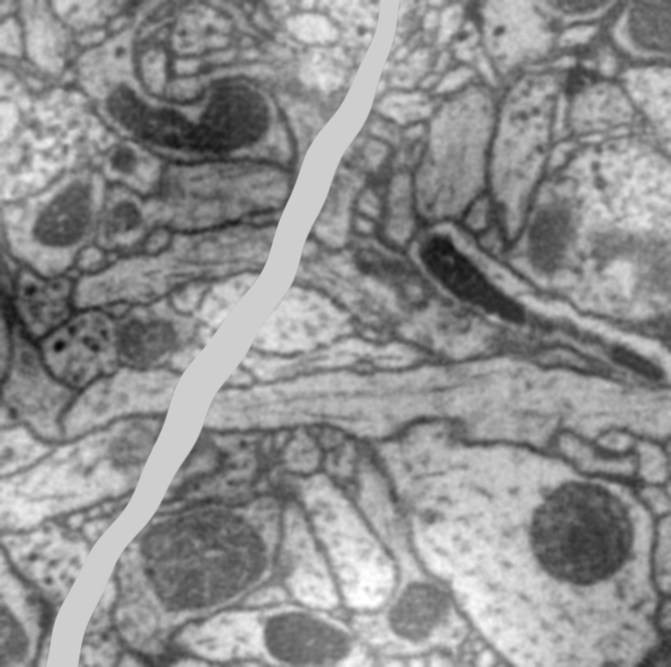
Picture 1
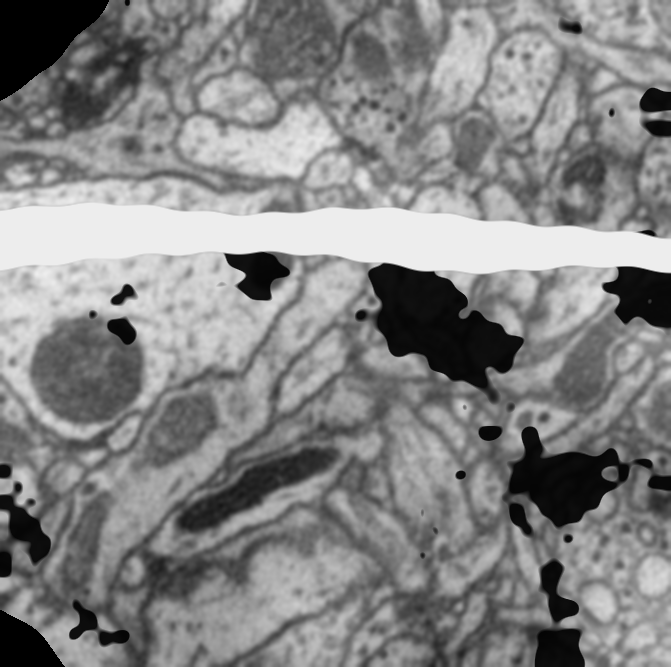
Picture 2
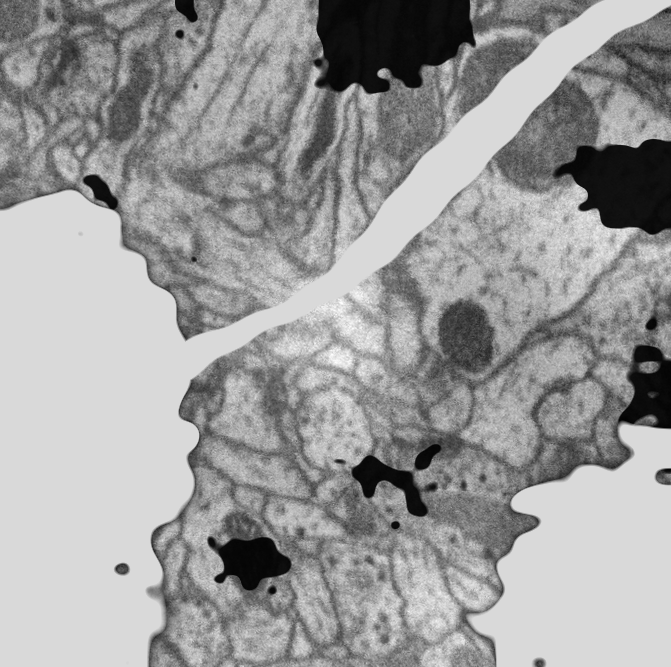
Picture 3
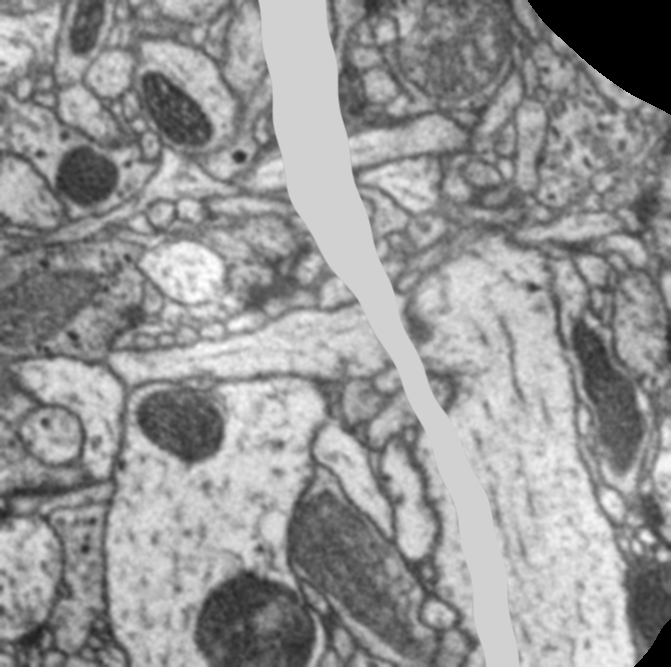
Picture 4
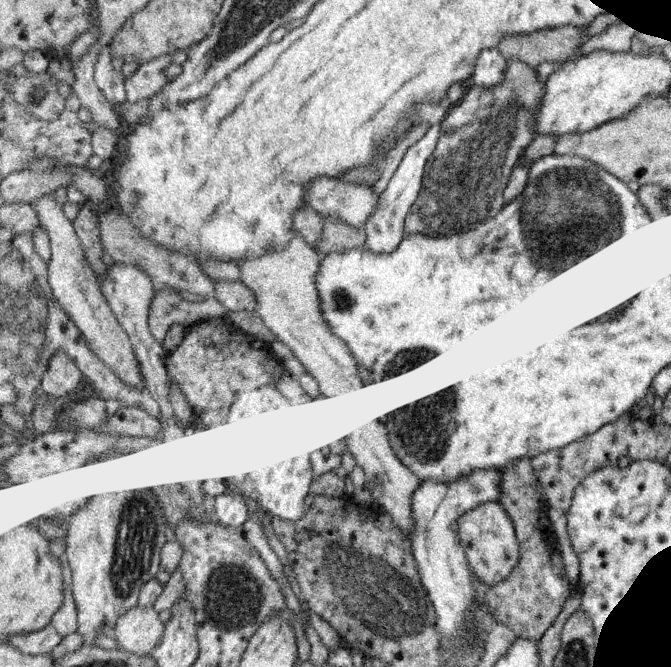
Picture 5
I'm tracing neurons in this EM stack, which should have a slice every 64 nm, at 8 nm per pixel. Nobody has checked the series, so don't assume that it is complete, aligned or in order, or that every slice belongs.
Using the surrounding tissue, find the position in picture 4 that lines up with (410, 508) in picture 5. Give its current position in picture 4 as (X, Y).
(99, 373)

